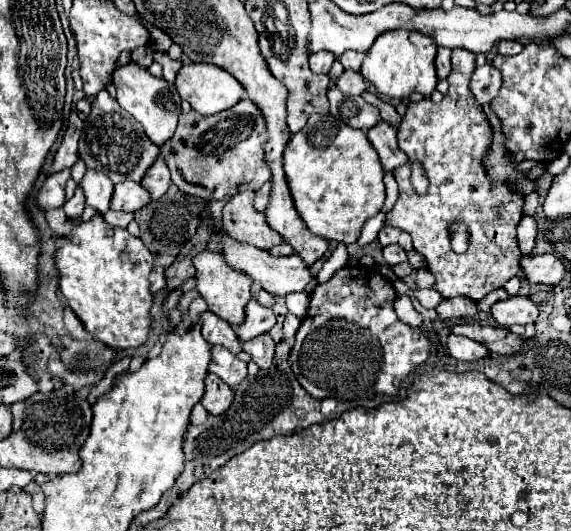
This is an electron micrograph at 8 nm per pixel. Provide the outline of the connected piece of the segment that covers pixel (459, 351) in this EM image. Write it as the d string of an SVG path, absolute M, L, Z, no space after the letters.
M460 335L448 337L448 351L458 361L478 361L490 355L490 351L482 343L472 341L468 337L460 337Z

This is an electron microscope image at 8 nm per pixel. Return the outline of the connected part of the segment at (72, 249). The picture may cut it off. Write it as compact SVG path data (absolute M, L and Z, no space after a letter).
M102 215L90 221L80 221L68 233L68 243L62 245L54 263L60 273L60 291L70 309L84 323L86 331L114 349L140 347L150 333L152 293L148 275L152 269L150 251L122 227L110 227Z

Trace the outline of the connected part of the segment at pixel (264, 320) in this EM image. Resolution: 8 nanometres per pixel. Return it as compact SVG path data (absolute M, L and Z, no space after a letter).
M250 299L250 303L246 305L246 321L238 327L236 333L242 341L248 341L262 333L268 333L274 323L276 323L276 315L272 313L272 309L262 307L256 299Z

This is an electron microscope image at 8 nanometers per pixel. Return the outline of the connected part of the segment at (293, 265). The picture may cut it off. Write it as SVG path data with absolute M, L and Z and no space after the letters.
M224 235L220 241L220 251L226 259L226 263L248 275L254 283L260 283L260 287L272 295L280 295L280 297L286 297L288 293L296 293L296 291L304 291L304 287L310 283L312 279L312 273L310 269L304 265L304 261L296 255L290 255L290 257L272 257L268 251L262 251L254 245L244 245L244 243L238 243L238 241L232 241L228 235Z

